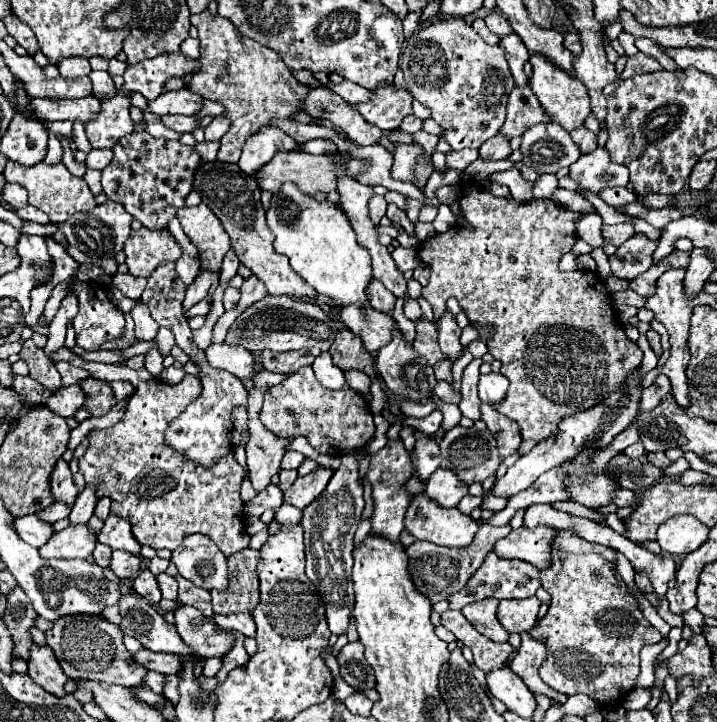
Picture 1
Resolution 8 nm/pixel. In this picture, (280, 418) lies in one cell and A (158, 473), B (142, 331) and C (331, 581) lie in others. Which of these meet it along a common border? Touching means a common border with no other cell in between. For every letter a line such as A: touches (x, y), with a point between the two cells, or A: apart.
A: apart
B: apart
C: touches (347, 453)

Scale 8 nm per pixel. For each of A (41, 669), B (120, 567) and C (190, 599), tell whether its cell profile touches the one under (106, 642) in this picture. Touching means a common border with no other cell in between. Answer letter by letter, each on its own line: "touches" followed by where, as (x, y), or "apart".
A: touches (58, 661)
B: apart
C: apart

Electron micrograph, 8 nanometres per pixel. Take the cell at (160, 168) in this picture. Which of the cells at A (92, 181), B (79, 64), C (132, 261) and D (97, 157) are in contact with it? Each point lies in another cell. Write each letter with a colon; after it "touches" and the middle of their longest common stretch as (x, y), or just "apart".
A: touches (100, 181)
B: apart
C: touches (154, 229)
D: touches (109, 161)

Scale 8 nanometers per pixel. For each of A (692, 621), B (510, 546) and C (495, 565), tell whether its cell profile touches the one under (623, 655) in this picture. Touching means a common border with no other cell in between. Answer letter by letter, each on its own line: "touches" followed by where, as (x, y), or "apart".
A: apart
B: touches (550, 552)
C: touches (538, 578)

